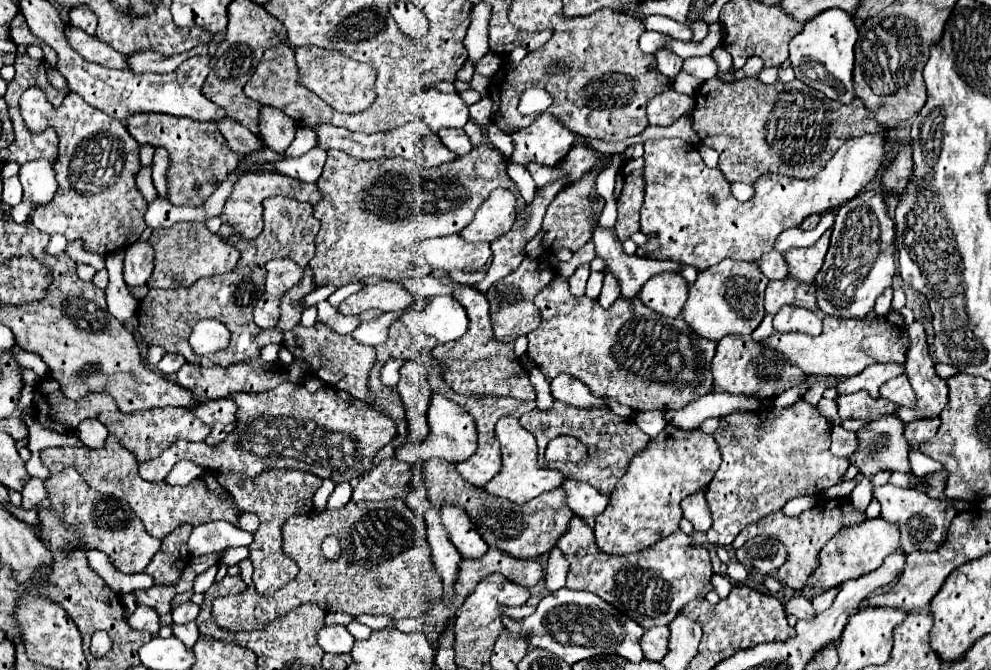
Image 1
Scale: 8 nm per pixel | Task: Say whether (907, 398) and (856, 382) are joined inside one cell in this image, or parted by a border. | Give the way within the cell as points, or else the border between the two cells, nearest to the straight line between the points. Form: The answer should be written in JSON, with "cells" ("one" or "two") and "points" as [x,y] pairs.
{"cells":"two","points":[[880,396],[880,386],[882,386],[884,382],[887,382],[888,380],[891,380],[892,378],[895,378],[896,376],[905,373]]}

